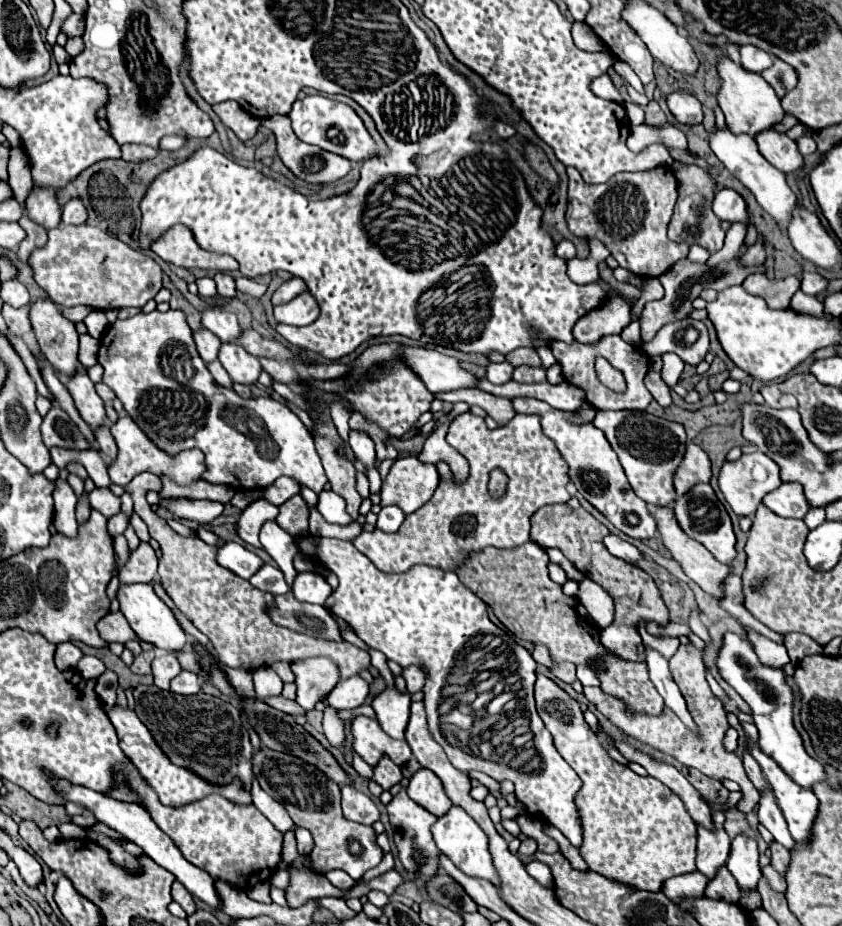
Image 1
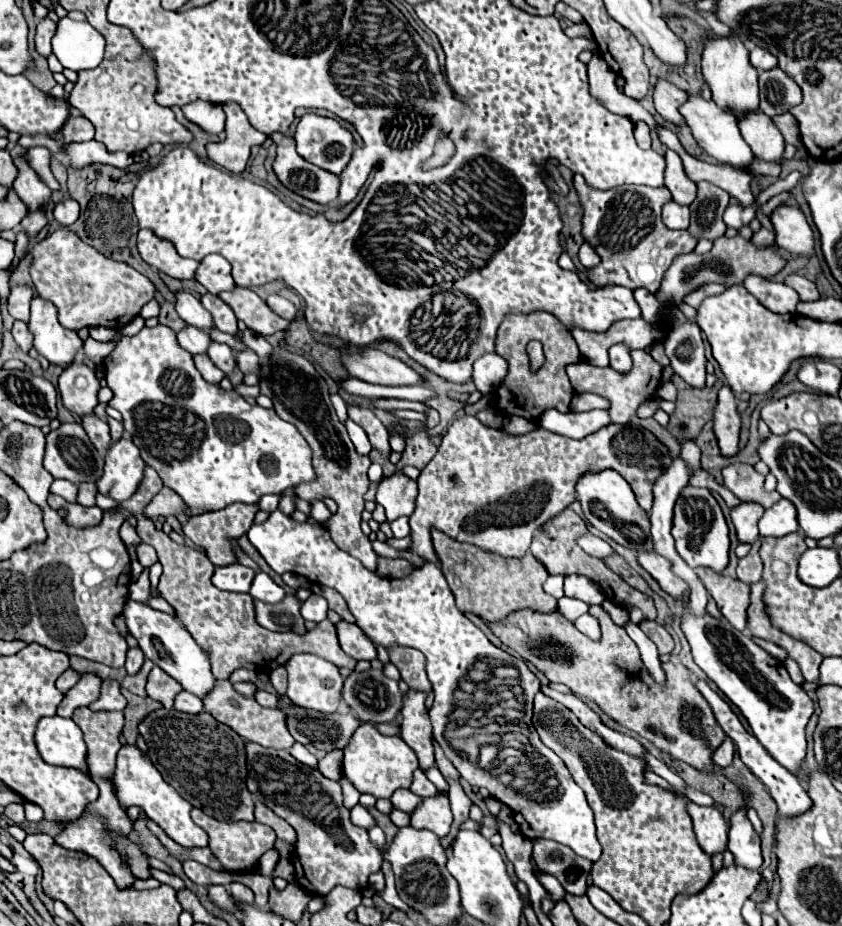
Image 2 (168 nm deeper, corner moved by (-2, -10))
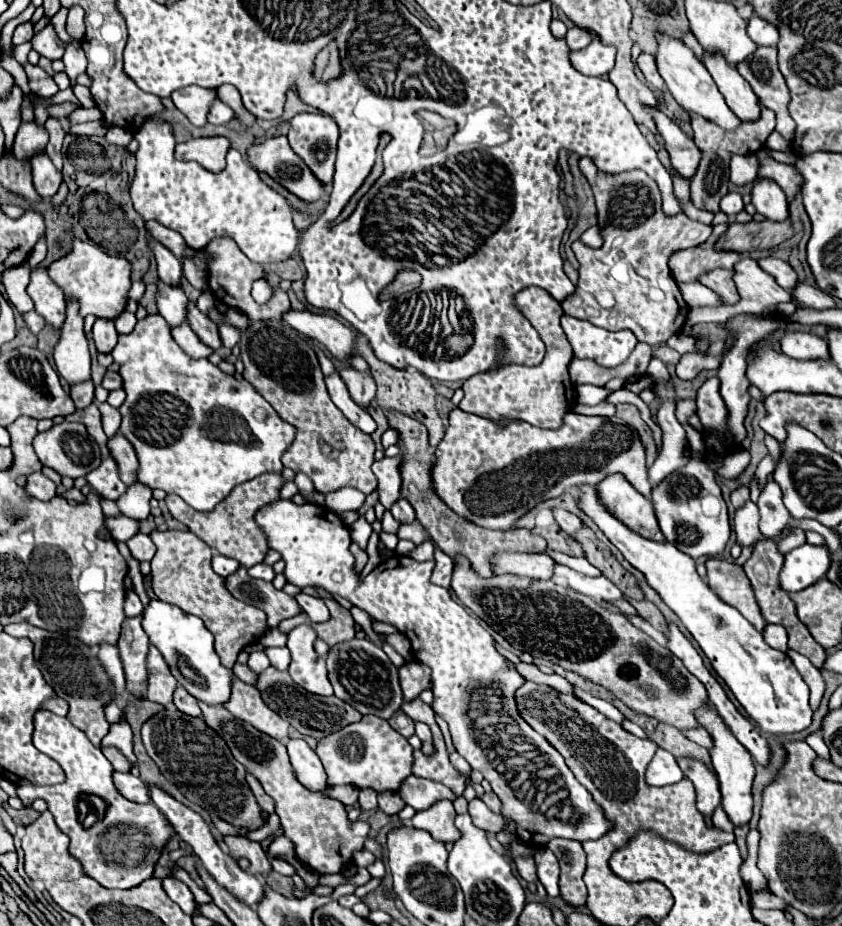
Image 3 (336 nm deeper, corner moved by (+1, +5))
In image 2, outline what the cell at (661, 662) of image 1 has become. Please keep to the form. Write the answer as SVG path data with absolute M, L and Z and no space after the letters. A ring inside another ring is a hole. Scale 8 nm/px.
M631 620L625 622L623 628L625 628L627 634L631 636L631 640L635 640L635 644L637 644L637 648L639 648L639 652L641 652L643 664L649 668L649 672L653 672L653 676L655 676L657 682L663 682L665 674L663 674L663 670L661 670L661 662L659 662L657 646L647 638L647 634L645 634L643 630L641 630L637 624L633 624Z

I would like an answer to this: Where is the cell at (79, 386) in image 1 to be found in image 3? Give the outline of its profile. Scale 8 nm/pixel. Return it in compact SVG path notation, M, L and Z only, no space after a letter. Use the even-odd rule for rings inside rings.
M70 303L66 321L60 329L60 341L54 349L54 361L58 373L70 383L82 383L92 379L90 375L90 351L84 337L84 319L78 315L78 305Z

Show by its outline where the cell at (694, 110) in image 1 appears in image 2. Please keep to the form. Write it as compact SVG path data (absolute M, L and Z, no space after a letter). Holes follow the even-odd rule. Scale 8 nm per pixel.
M657 80L655 88L653 88L653 100L655 100L655 110L669 122L673 124L683 124L681 114L679 114L679 106L685 102L685 92L681 88L677 88L675 84L667 82L667 80Z

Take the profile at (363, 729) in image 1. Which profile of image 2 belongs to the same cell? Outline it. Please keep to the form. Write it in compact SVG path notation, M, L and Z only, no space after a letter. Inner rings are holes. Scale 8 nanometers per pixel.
M361 724L361 726L357 728L357 732L351 736L351 740L349 740L349 744L345 746L345 750L343 750L343 764L341 764L343 776L345 776L361 794L371 794L371 796L375 796L375 798L391 798L397 788L409 788L409 786L411 786L411 780L413 780L415 768L419 768L417 756L415 756L415 752L405 744L405 740L401 740L401 738L397 738L397 736L383 736L373 724Z

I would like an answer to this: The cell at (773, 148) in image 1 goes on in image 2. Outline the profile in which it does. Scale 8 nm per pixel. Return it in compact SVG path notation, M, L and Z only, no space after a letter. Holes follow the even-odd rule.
M761 110L745 112L739 120L739 132L757 158L781 164L785 140L769 116Z

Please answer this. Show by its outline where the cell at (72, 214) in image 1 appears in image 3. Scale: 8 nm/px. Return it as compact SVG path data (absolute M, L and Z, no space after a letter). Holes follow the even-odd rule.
M46 153L36 155L32 159L32 177L34 177L34 189L44 199L50 199L52 195L56 195L60 181L62 181L60 171L56 171L56 167L52 165L52 161L48 159Z

